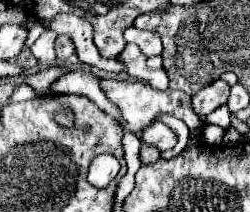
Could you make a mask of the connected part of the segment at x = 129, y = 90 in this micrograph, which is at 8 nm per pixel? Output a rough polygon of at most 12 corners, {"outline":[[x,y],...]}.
{"outline":[[100,80],[120,110],[118,124],[138,132],[158,112],[184,120],[190,132],[204,122],[180,90],[160,92],[144,82]]}

